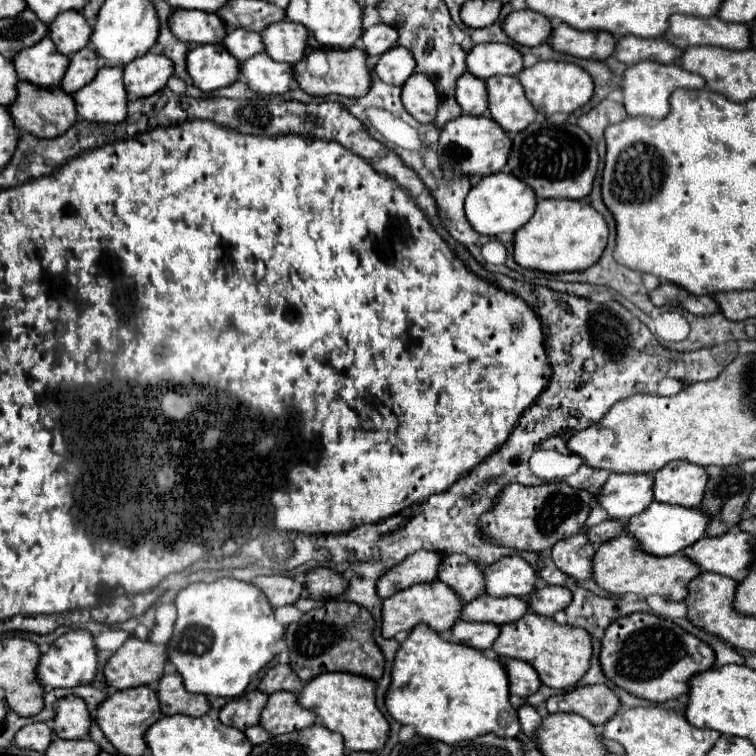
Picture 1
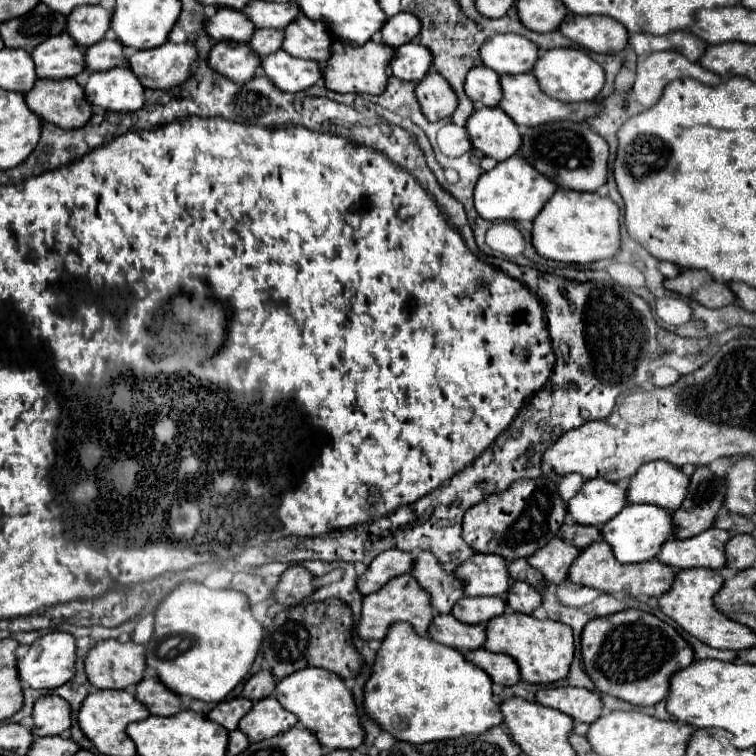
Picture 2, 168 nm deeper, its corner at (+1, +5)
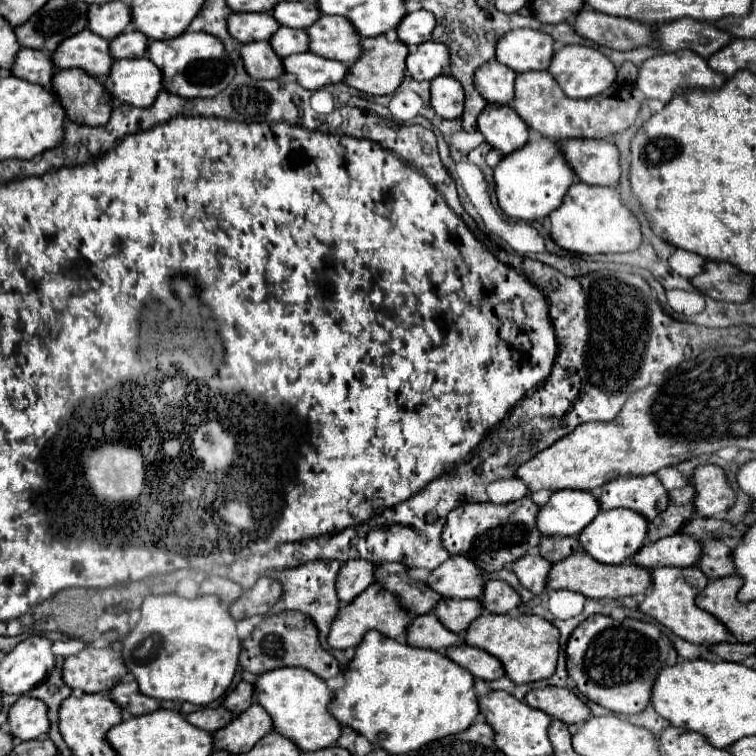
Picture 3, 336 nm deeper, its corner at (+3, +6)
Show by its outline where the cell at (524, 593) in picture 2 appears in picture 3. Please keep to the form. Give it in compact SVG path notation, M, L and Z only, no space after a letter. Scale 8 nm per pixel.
M488 580L486 588L484 588L484 596L480 602L490 612L508 614L510 610L520 606L520 594L504 580Z

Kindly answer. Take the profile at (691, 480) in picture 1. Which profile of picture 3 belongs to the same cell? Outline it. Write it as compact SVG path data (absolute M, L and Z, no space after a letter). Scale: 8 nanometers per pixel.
M656 474L620 476L608 482L608 486L602 486L600 508L630 508L652 520L668 508L668 490Z

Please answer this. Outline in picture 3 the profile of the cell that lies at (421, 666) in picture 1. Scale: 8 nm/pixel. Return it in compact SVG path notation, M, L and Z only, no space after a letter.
M370 630L358 644L356 656L344 672L344 680L344 688L334 692L334 700L330 704L334 718L346 726L352 726L374 746L384 748L390 754L406 754L418 750L432 740L464 732L480 714L480 704L474 690L474 676L468 670L452 662L442 652L410 646L402 640L388 638L378 630Z

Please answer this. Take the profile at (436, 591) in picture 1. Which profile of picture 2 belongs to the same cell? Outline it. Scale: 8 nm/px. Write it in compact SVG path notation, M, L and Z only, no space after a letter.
M398 575L398 577L390 579L376 593L366 595L362 599L362 617L356 623L354 631L364 641L372 641L372 639L382 641L382 637L386 635L386 631L392 623L406 621L414 627L414 631L418 635L426 635L426 631L432 623L432 617L434 617L434 609L430 605L430 595L426 595L426 591L422 591L422 587L418 587L418 583L414 583L414 579L410 575Z

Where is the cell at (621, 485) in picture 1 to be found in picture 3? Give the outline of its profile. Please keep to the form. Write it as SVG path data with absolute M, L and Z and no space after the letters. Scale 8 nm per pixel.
M558 490L540 508L538 526L544 536L578 536L600 512L600 500L586 490Z

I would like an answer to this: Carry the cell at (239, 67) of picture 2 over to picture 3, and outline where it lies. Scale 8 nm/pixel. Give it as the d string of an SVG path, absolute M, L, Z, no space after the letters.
M248 42L242 44L238 50L238 56L244 64L244 70L252 78L278 78L282 76L282 66L280 58L272 52L272 46L268 42Z

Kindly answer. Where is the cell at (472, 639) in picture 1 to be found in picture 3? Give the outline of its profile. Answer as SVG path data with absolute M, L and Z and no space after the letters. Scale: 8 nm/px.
M424 614L420 618L414 618L414 622L408 626L406 642L420 646L420 648L432 648L432 650L446 650L452 646L466 644L460 634L448 632L436 614Z

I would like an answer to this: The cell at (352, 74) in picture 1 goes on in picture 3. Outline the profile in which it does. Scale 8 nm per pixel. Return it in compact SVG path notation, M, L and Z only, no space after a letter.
M374 36L374 38L362 38L360 40L362 46L362 54L360 58L350 66L344 84L366 92L370 96L384 96L384 94L392 94L402 78L404 78L404 60L408 56L408 48L402 42L390 42L386 40L386 36Z

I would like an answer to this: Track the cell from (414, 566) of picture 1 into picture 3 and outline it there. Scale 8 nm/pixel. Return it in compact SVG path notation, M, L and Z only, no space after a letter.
M348 560L346 566L338 574L338 594L340 602L352 602L358 594L362 594L372 582L376 574L376 564L368 560Z

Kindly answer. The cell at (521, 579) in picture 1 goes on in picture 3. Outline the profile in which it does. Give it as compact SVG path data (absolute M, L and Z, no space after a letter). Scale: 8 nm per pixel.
M450 556L430 574L426 584L444 598L482 598L486 580L474 562L464 556Z

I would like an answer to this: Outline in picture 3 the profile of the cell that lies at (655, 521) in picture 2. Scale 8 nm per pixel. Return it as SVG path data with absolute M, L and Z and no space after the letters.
M600 510L598 516L580 532L580 546L604 564L624 564L634 558L634 554L646 544L648 520L634 510Z

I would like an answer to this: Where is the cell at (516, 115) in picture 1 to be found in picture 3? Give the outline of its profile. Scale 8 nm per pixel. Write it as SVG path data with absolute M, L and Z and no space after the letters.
M522 72L516 76L514 88L514 110L518 116L534 130L538 130L548 140L564 138L610 138L612 134L626 130L634 124L640 110L640 102L632 96L632 86L616 84L604 94L598 94L588 100L572 100L564 96L550 72Z

